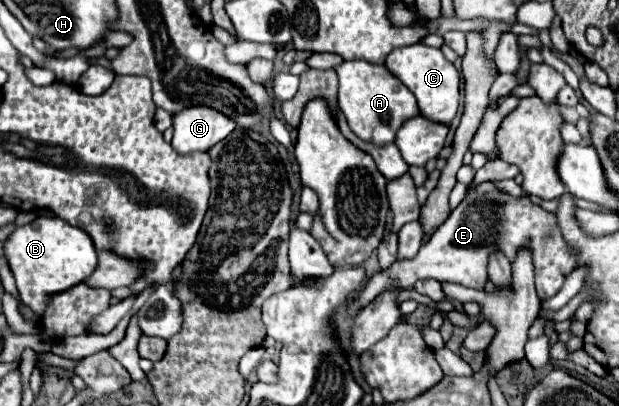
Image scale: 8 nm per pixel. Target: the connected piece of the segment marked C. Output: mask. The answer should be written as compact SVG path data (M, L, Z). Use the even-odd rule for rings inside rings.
M422 42L394 48L386 58L386 68L402 80L402 84L416 96L420 114L426 116L432 122L450 124L450 120L456 116L458 100L460 100L460 72L454 68L452 62L448 62L438 48L430 48Z

